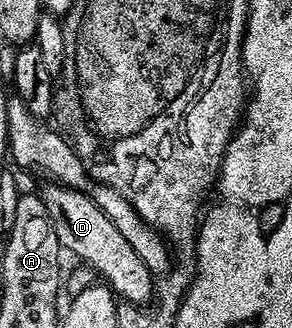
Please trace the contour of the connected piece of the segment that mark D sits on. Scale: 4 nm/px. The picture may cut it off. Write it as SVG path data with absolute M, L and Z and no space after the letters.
M48 182L39 188L41 201L47 206L47 214L51 226L55 226L55 234L59 238L62 249L66 253L74 252L81 260L86 260L100 279L126 304L145 306L155 296L155 273L131 250L127 238L119 234L119 229L99 206L89 193L80 188L71 188L68 184Z

